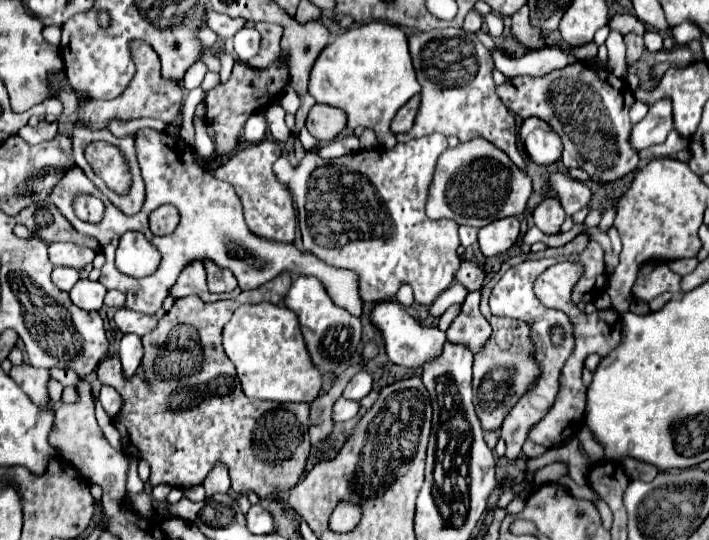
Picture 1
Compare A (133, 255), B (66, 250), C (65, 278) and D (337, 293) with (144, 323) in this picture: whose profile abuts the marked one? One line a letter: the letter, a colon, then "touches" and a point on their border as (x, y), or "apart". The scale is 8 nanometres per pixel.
A: apart
B: apart
C: apart
D: touches (138, 311)

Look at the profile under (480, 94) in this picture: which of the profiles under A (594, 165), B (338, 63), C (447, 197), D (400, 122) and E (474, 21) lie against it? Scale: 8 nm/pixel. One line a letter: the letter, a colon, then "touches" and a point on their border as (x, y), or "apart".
A: touches (504, 103)
B: touches (412, 66)
C: touches (499, 148)
D: touches (414, 118)
E: touches (466, 30)

